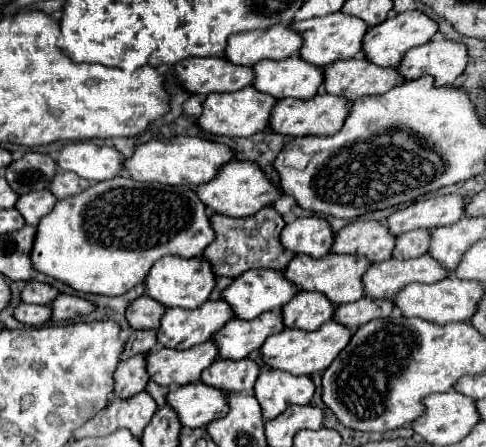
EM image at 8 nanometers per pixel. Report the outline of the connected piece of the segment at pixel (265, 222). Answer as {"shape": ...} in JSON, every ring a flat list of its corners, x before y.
{"shape":[[265,206,253,216,247,218,229,218,221,214,213,214,209,218,211,228,215,230,215,240,205,248,203,258,211,264,211,272,215,276,227,276,237,278,247,270,253,268,269,268,269,270,283,270,285,264,295,256,293,252,285,250,279,242,279,234,285,226,279,212,275,212,271,206]]}

